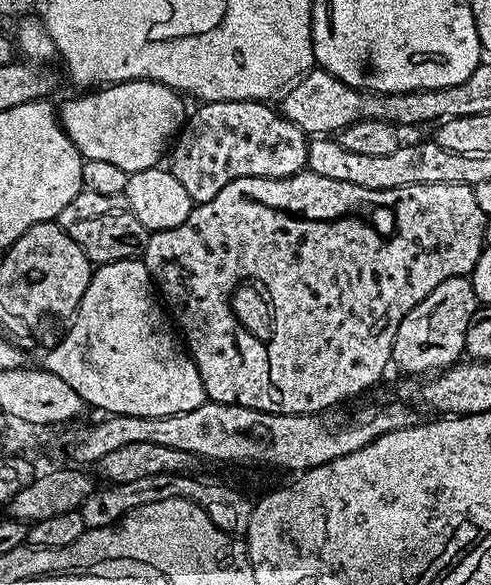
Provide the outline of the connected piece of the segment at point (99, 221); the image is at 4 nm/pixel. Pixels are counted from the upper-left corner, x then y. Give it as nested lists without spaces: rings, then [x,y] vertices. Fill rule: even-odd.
[[[82,189],[75,201],[71,201],[71,205],[67,205],[67,209],[57,215],[55,222],[63,229],[63,233],[67,233],[67,237],[71,237],[71,241],[75,241],[75,245],[79,245],[79,249],[83,249],[85,256],[94,265],[144,256],[151,234],[135,217],[124,194],[107,191]]]

